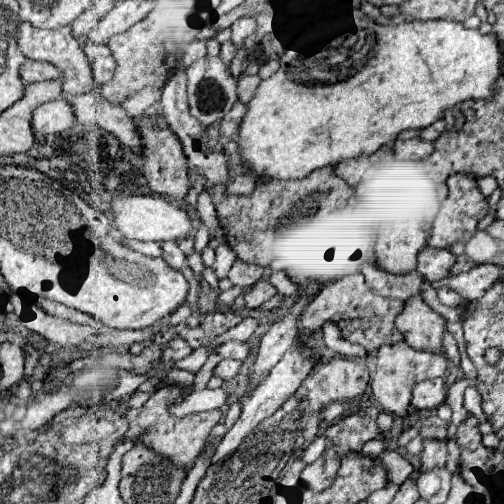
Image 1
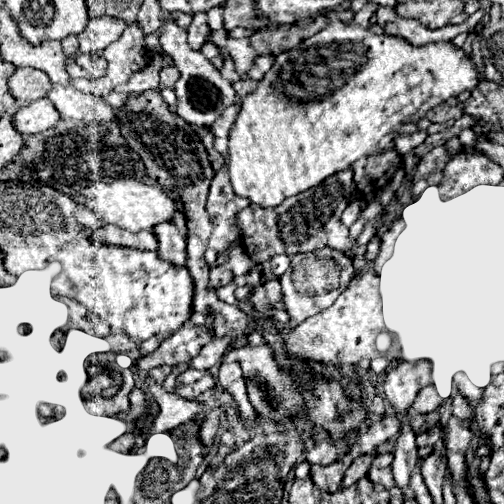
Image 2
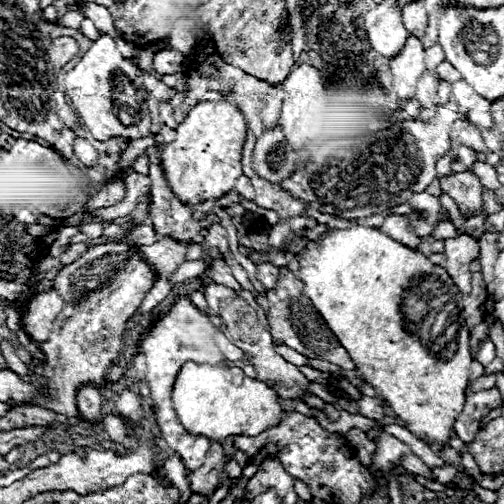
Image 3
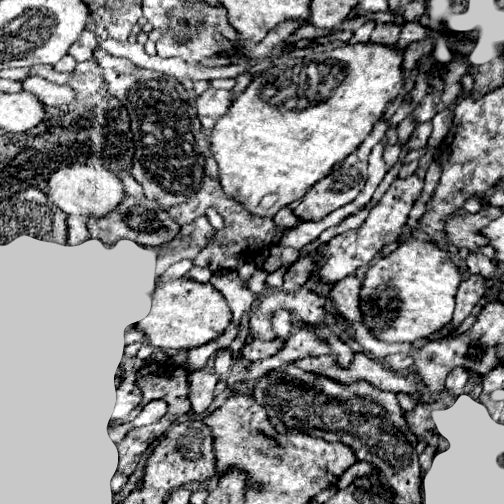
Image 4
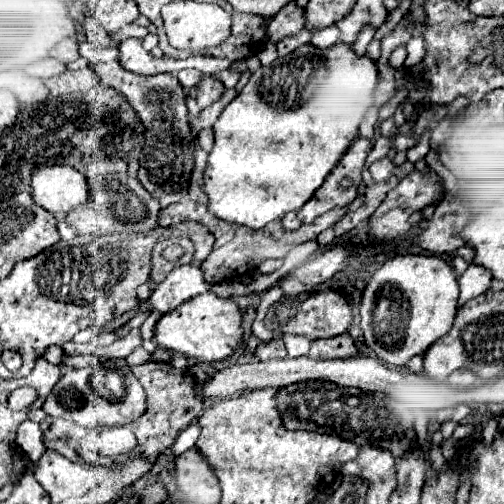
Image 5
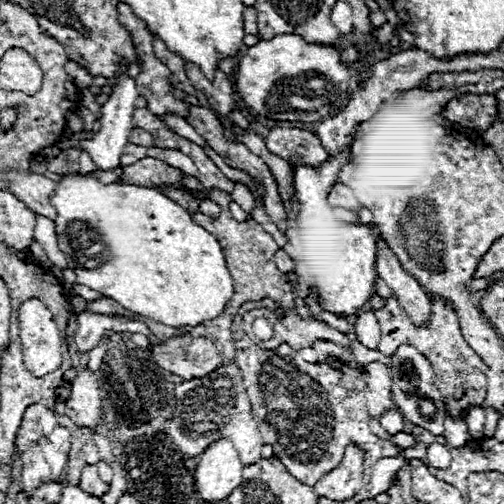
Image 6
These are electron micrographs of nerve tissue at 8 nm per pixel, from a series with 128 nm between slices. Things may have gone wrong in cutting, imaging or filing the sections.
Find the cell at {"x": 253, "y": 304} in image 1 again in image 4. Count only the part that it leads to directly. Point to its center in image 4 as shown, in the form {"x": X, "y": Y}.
{"x": 297, "y": 275}

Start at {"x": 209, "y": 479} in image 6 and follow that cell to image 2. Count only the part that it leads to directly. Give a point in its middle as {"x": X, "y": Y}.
{"x": 137, "y": 206}

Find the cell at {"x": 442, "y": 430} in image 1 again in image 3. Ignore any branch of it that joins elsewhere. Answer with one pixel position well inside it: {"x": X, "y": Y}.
{"x": 104, "y": 284}

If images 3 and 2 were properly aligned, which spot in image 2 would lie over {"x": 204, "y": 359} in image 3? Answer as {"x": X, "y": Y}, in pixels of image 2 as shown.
{"x": 368, "y": 303}

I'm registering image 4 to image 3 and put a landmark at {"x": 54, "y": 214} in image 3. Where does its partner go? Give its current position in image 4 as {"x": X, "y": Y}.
{"x": 205, "y": 442}

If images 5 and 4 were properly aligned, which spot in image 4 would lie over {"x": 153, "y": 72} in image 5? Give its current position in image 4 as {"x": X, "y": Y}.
{"x": 153, "y": 71}

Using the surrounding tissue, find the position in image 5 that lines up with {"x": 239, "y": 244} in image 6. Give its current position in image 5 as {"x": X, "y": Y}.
{"x": 262, "y": 240}

